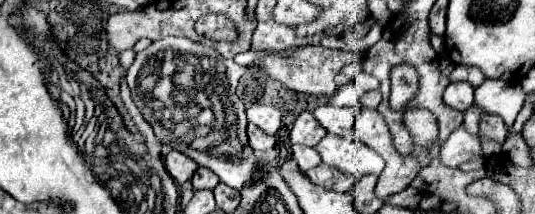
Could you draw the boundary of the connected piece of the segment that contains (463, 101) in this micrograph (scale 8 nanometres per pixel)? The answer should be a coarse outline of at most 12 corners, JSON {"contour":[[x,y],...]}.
{"contour":[[450,82],[444,102],[464,112],[474,102],[468,82]]}

